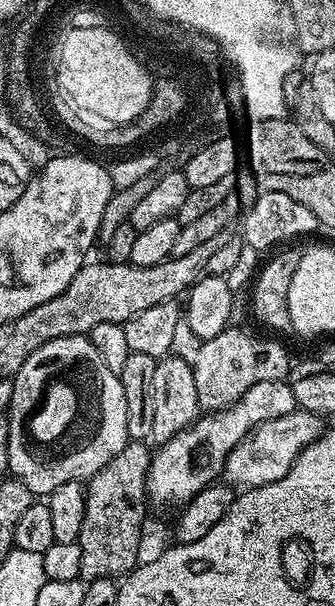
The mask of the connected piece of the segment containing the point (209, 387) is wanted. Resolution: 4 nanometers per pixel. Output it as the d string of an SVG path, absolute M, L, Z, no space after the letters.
M228 326L217 334L217 338L202 341L198 354L190 361L200 409L227 408L237 402L249 386L257 386L257 382L287 380L291 375L293 360L287 357L287 348L281 341L235 327Z

